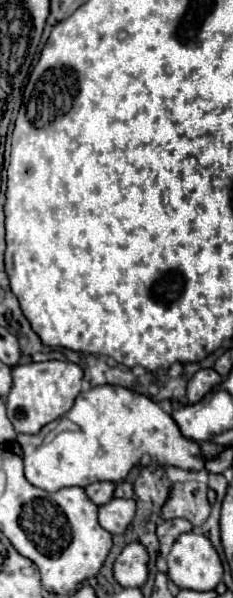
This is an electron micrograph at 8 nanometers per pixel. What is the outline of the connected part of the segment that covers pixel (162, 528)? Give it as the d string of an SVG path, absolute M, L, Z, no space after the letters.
M171 519L171 521L159 521L157 525L157 539L161 545L173 545L175 537L179 537L179 533L191 531L193 525L187 519Z

